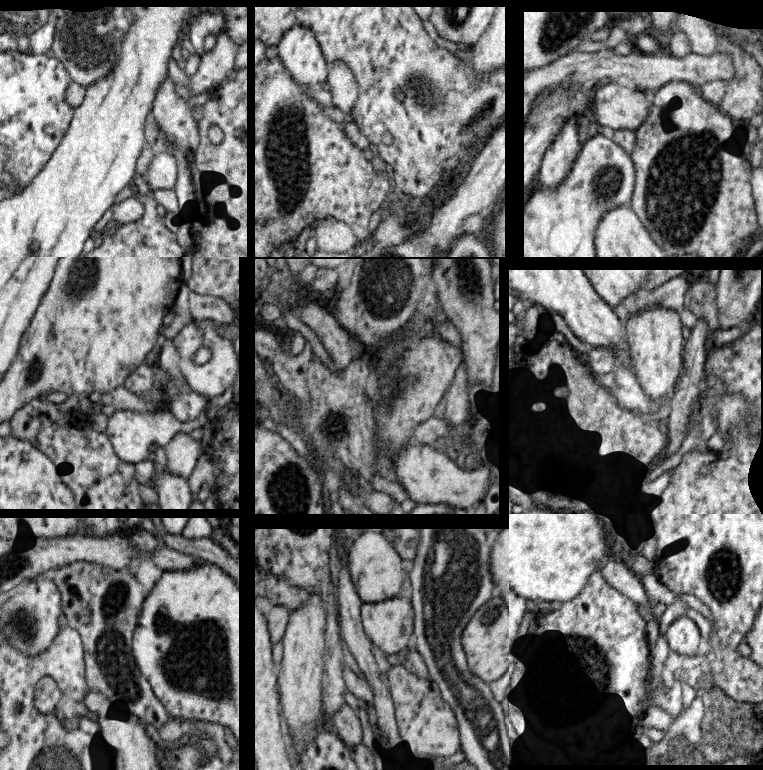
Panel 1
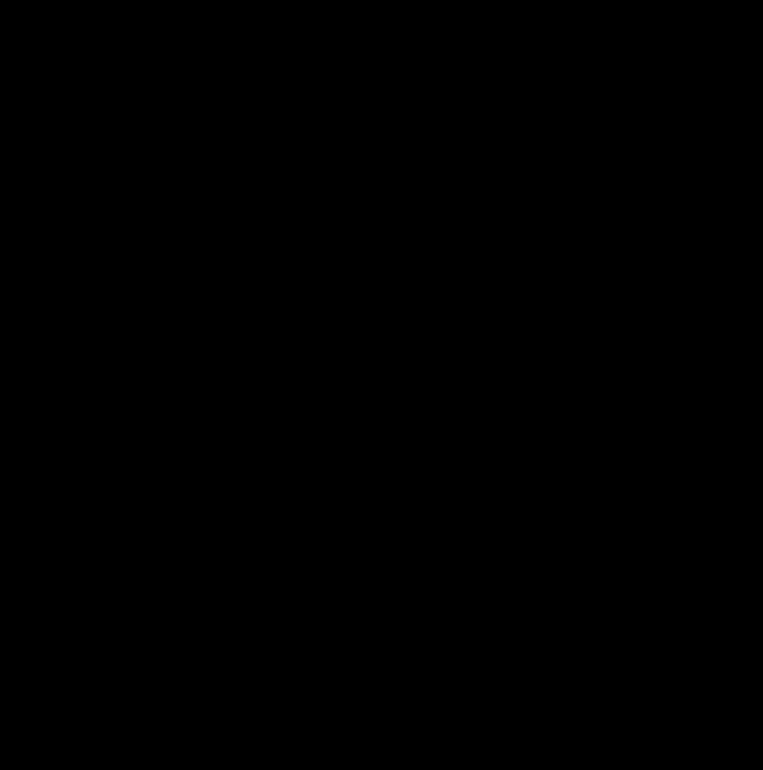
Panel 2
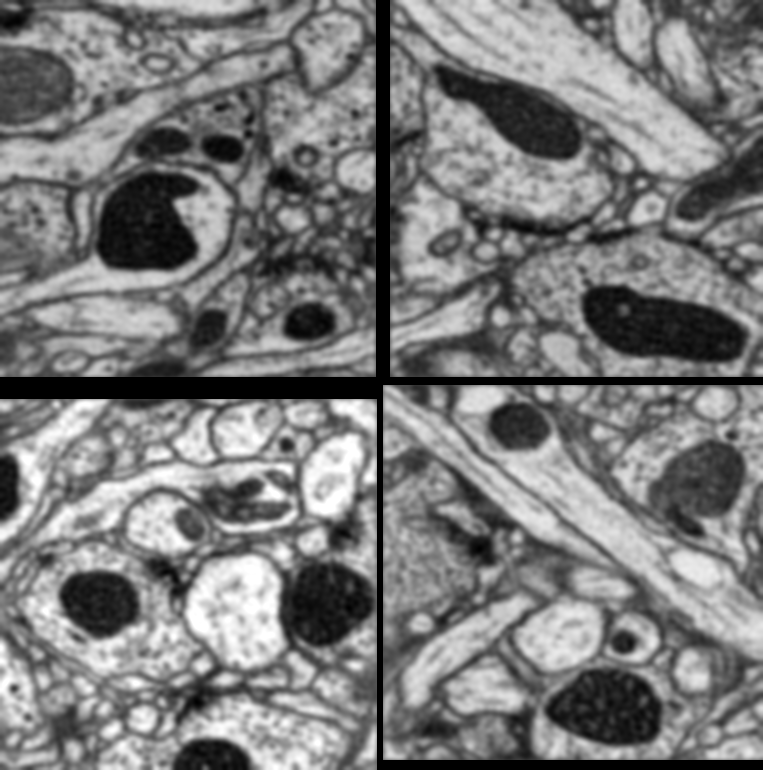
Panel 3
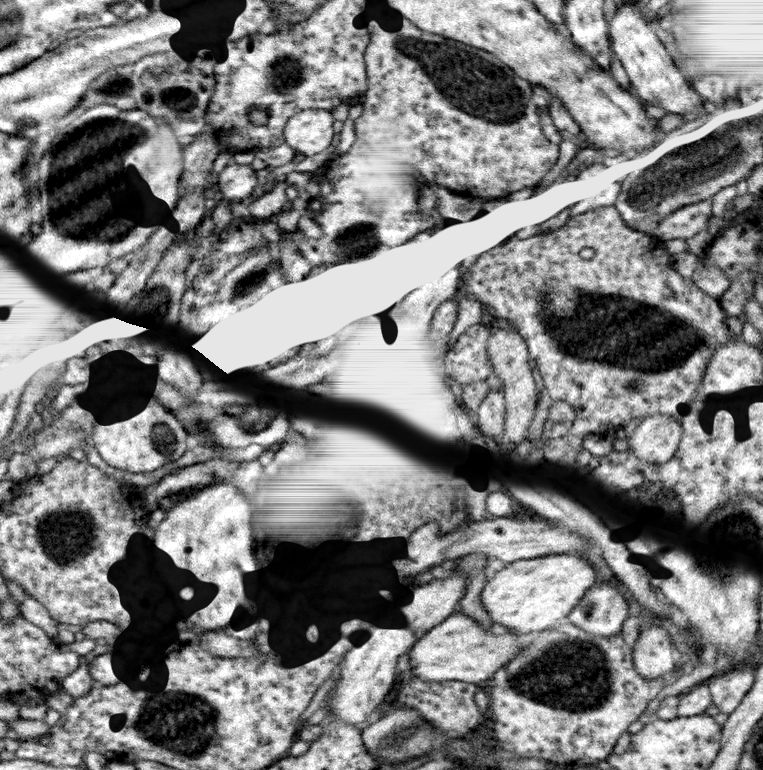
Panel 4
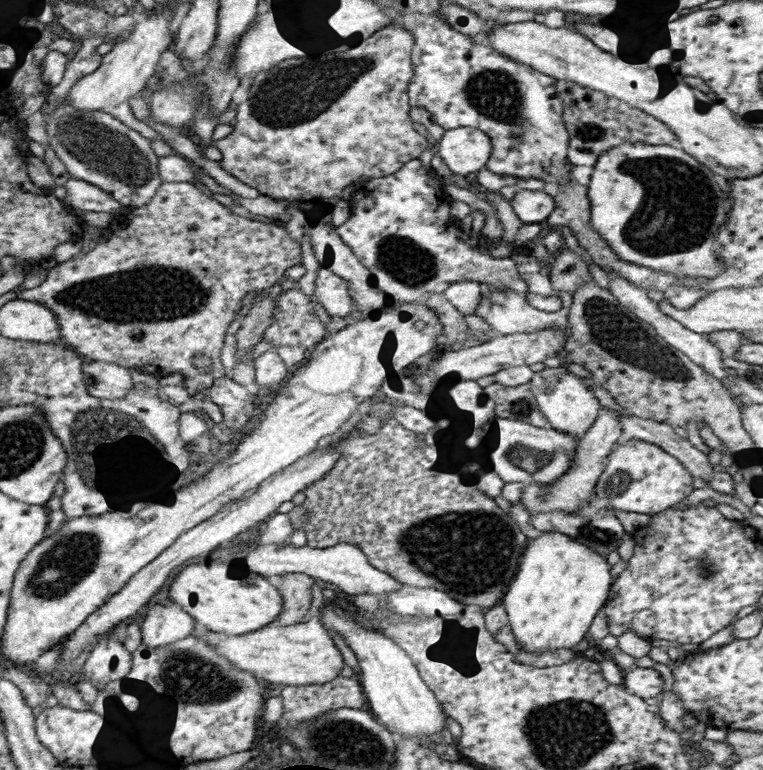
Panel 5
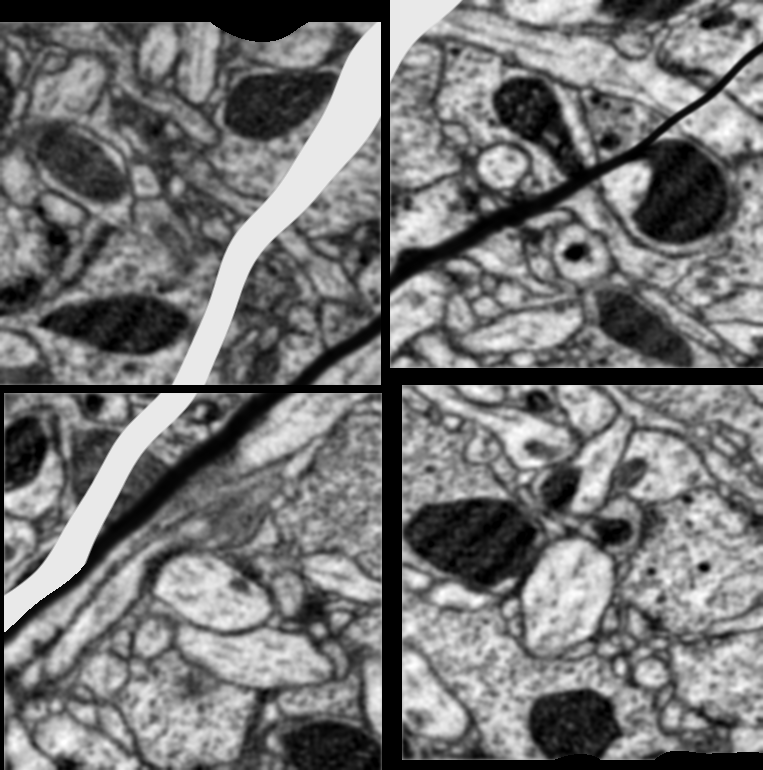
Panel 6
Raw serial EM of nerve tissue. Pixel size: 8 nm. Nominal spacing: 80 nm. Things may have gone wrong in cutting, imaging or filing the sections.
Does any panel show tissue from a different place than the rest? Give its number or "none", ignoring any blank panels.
none

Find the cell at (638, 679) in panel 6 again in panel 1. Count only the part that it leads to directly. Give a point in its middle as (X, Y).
(683, 635)

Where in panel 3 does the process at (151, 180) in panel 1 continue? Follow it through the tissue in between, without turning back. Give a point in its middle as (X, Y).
(649, 207)

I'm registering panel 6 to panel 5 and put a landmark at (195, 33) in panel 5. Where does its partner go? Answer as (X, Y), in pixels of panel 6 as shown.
(162, 37)

